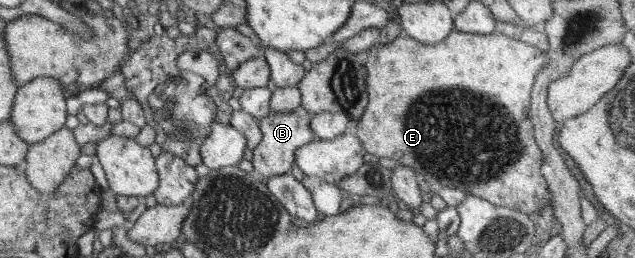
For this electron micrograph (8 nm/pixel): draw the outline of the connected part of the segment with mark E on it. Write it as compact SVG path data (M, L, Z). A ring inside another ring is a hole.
M452 30L451 33L442 42L436 44L422 44L404 33L399 35L386 45L374 45L364 51L365 60L363 65L367 70L366 88L368 94L368 105L364 110L363 116L353 127L353 133L362 141L364 149L372 154L374 159L382 162L403 164L410 166L424 175L430 186L434 188L454 187L478 196L496 205L508 205L511 209L522 211L523 213L532 214L542 210L546 204L552 204L553 196L549 191L542 174L542 152L534 140L532 134L532 122L528 118L528 108L530 108L530 90L535 83L535 76L538 70L542 70L548 64L548 57L544 52L540 52L534 46L528 46L524 42L512 40L504 34L482 34L468 33L458 30ZM420 108L420 116L410 116L410 112Z

